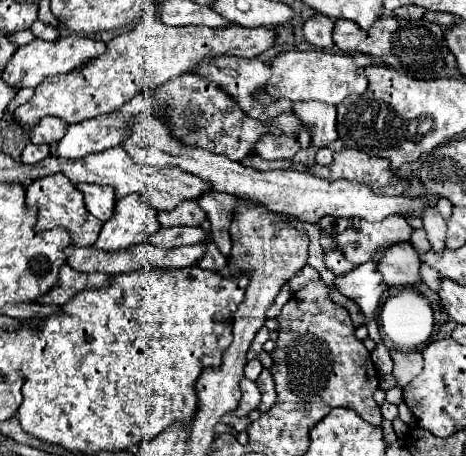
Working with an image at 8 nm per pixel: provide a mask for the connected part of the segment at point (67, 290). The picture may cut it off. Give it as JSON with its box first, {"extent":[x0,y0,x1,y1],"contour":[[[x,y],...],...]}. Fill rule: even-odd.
{"extent":[37,265,109,305],"contour":[[[63,265],[59,269],[59,279],[55,287],[37,299],[37,303],[45,305],[63,305],[67,299],[71,299],[75,293],[89,289],[89,287],[105,287],[109,283],[109,275],[103,275],[99,271],[95,273],[79,273],[71,269],[69,265]]]}

